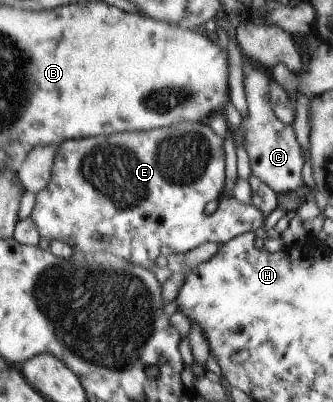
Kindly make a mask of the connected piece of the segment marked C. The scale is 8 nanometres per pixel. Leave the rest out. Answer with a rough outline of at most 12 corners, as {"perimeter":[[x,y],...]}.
{"perimeter":[[245,76],[238,130],[252,173],[279,196],[306,187],[305,153],[270,81]]}

